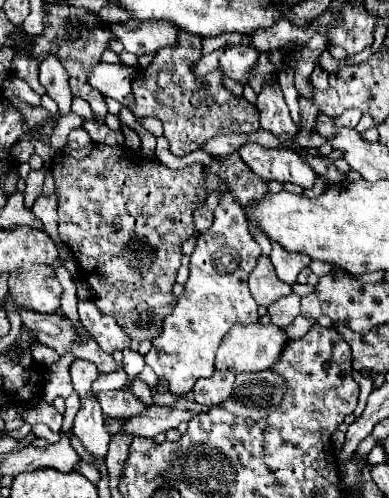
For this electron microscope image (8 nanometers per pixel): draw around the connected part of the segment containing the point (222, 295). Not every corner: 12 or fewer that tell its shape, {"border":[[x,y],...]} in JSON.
{"border":[[222,196],[146,364],[182,398],[258,322],[260,246]]}

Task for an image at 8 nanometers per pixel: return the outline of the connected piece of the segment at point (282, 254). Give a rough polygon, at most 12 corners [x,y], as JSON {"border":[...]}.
{"border":[[272,244],[276,276],[292,286],[306,268],[306,254],[286,252]]}

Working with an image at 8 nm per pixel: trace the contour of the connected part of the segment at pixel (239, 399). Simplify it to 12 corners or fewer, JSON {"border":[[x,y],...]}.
{"border":[[276,372],[236,374],[220,406],[262,420],[280,406],[286,384]]}

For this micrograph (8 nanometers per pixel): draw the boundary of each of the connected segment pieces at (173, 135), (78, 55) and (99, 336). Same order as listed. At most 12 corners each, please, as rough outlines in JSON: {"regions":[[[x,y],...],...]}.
{"regions":[[[180,32],[132,82],[134,118],[156,116],[174,156],[214,134],[260,130],[224,72],[192,72],[202,38]],[[44,4],[44,34],[26,46],[36,60],[56,54],[72,94],[102,120],[104,97],[90,68],[116,38],[92,12]],[[92,300],[78,314],[102,350],[130,346],[130,336]]]}

